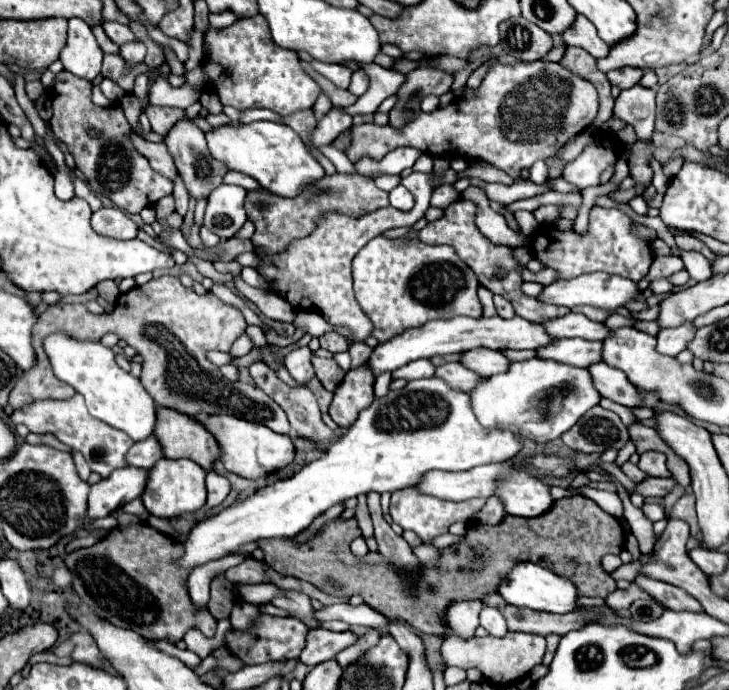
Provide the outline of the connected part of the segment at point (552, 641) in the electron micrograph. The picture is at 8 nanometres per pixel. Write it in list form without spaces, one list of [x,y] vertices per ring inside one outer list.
[[[548,634],[548,636],[546,636],[548,646],[546,646],[546,654],[544,654],[544,660],[542,660],[542,664],[544,664],[544,666],[548,666],[548,664],[550,664],[550,660],[552,660],[554,652],[556,652],[556,648],[558,648],[558,640],[560,640],[560,636],[558,636],[558,634]]]

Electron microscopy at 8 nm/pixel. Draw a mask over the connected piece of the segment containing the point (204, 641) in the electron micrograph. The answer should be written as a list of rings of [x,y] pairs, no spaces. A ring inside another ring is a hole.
[[[226,618],[226,620],[222,620],[222,628],[218,628],[218,632],[216,632],[214,638],[206,638],[200,630],[190,630],[190,632],[186,632],[184,642],[186,642],[188,650],[192,650],[194,654],[198,654],[200,658],[206,658],[206,656],[210,656],[216,648],[220,648],[220,646],[226,644],[226,634],[228,634],[230,630],[232,630],[232,624],[230,624],[230,620]]]

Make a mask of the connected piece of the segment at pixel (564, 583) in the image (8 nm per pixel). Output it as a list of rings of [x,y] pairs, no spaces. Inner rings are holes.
[[[518,562],[512,572],[508,572],[498,586],[498,594],[512,606],[518,608],[530,608],[540,612],[554,612],[554,614],[568,614],[576,608],[576,588],[570,584],[570,580],[550,572],[548,568],[534,564],[534,562]]]

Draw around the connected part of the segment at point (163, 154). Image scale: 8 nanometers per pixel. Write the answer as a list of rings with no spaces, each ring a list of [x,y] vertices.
[[[134,134],[134,146],[138,148],[138,152],[142,152],[142,156],[146,156],[146,158],[150,160],[150,166],[152,166],[158,174],[166,176],[166,178],[172,180],[172,182],[176,180],[178,172],[176,172],[176,166],[174,166],[174,158],[172,158],[172,154],[168,152],[168,148],[166,148],[164,142],[162,142],[162,144],[154,144],[154,142],[148,142],[148,140],[144,140],[142,136]]]

